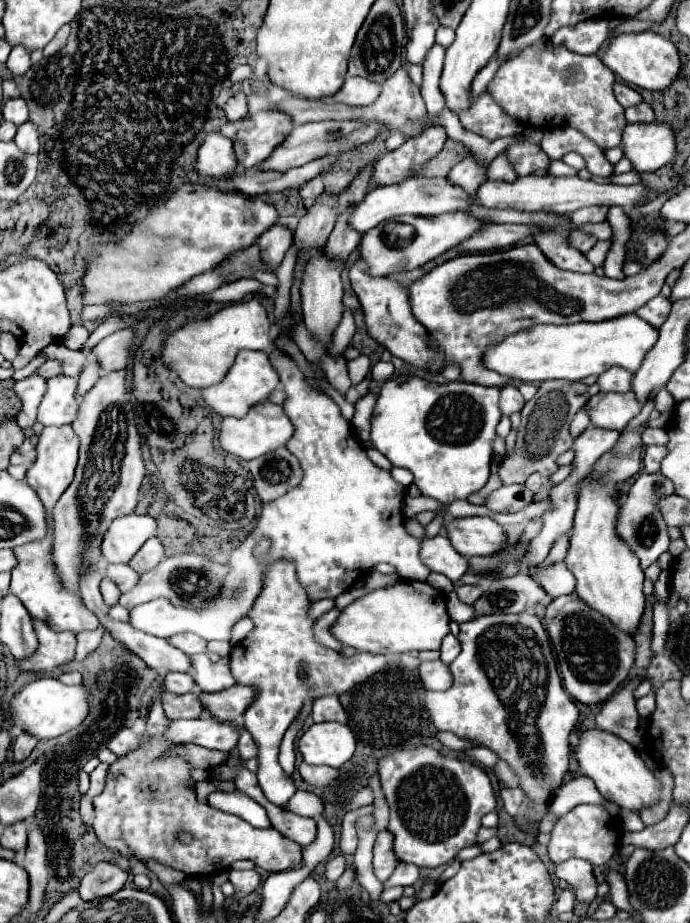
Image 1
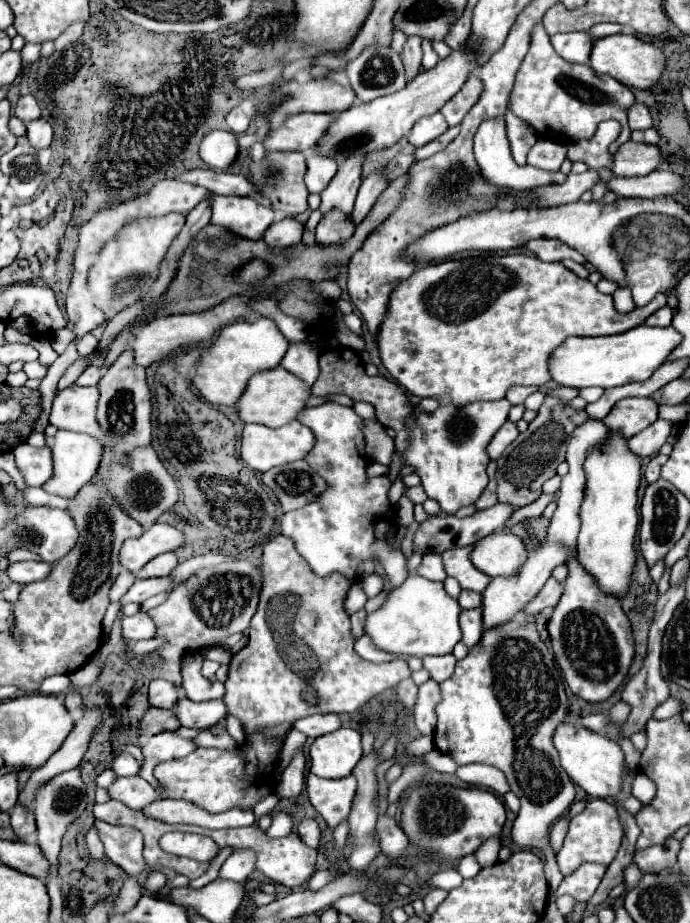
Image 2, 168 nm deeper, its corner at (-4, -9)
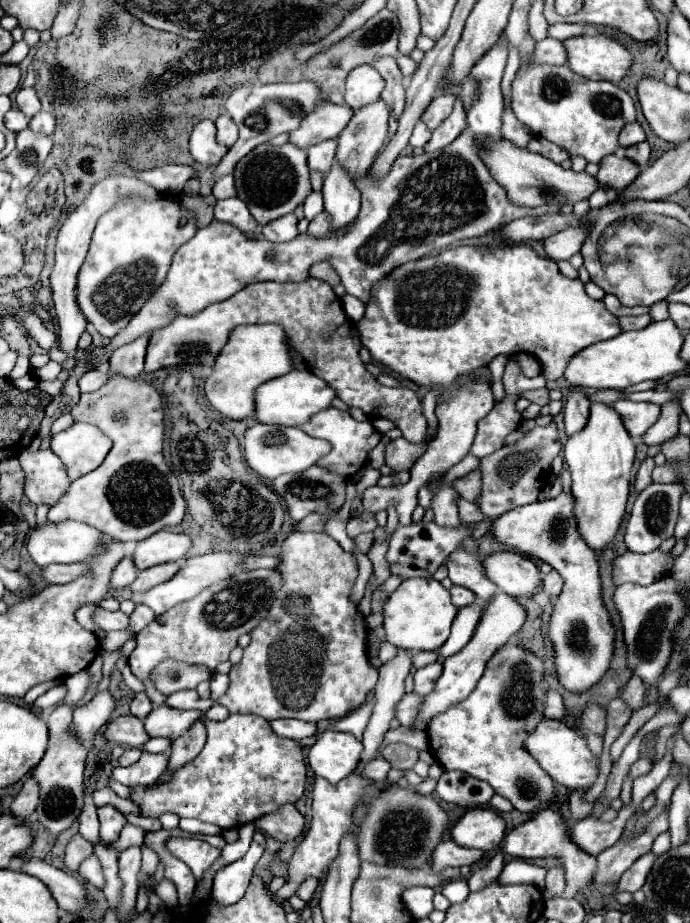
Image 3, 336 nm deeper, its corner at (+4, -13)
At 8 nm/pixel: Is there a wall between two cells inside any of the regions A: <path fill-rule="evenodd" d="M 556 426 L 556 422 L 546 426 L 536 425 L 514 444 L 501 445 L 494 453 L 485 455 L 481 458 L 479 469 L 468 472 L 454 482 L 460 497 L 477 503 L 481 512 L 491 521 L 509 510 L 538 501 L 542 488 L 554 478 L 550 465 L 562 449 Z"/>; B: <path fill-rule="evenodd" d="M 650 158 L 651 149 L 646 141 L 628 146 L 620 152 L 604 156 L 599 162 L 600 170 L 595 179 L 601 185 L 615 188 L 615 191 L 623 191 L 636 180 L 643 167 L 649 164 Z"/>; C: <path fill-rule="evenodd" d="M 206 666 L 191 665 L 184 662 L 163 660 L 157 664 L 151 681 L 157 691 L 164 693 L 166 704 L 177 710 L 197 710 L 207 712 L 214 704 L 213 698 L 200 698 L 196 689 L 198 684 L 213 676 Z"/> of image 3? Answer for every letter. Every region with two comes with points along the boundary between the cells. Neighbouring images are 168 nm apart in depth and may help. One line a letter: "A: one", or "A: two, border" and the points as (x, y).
A: two, border (479, 468), (481, 487), (477, 502)
B: two, border (620, 151), (631, 159), (642, 167)
C: two, border (194, 689), (182, 688), (167, 696)

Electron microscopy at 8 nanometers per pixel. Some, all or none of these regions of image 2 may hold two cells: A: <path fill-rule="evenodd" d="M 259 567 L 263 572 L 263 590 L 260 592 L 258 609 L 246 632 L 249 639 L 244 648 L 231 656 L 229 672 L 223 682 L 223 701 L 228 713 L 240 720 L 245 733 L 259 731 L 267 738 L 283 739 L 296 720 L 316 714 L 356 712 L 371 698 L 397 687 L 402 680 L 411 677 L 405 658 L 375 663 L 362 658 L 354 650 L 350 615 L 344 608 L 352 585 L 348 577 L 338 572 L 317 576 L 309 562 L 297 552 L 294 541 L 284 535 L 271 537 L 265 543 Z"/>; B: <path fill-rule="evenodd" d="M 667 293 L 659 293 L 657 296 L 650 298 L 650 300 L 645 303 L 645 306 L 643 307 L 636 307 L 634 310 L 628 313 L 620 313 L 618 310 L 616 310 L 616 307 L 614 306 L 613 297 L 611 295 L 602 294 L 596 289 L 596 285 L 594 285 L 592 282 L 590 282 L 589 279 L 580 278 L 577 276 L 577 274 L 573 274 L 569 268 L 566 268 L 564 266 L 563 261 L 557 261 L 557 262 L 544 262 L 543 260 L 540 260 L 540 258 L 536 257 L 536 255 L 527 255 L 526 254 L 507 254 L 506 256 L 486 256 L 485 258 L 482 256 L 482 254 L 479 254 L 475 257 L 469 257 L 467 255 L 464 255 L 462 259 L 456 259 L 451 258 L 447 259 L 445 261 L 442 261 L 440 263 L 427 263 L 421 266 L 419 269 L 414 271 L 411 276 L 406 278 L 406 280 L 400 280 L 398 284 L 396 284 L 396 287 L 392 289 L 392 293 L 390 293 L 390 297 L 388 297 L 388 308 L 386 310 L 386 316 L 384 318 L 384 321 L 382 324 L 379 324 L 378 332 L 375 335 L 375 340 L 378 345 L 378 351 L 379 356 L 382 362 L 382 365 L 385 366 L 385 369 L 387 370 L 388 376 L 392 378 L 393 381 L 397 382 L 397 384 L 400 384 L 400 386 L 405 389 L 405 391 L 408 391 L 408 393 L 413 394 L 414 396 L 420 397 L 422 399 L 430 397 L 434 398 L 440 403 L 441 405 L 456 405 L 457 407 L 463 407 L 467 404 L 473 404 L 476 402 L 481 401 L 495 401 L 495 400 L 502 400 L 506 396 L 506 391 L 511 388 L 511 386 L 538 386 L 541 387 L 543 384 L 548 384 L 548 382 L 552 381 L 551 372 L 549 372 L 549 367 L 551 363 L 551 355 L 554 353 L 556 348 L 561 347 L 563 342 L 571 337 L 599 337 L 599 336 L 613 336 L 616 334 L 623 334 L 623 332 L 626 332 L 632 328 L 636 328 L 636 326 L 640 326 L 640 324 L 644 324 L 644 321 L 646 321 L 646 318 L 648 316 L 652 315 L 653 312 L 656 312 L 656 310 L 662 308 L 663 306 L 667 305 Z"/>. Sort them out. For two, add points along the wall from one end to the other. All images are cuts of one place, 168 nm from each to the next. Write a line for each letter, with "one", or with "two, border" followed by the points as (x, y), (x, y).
A: one
B: one

